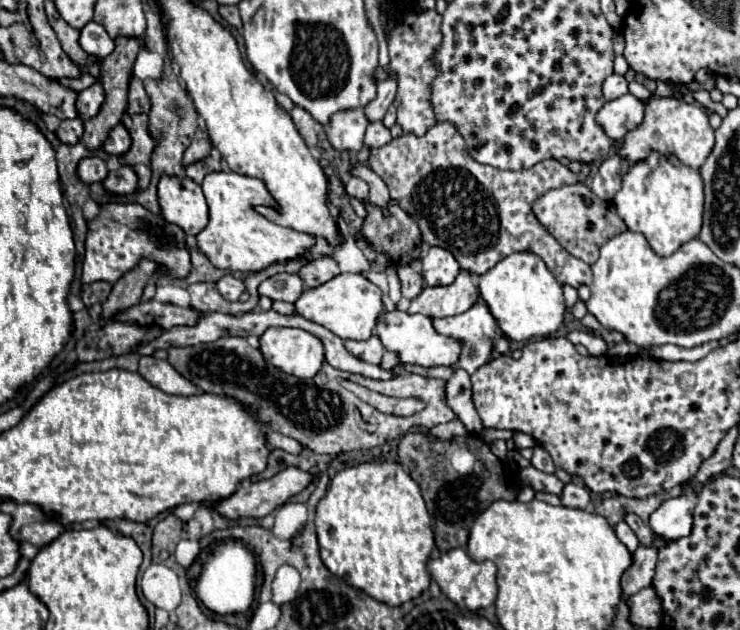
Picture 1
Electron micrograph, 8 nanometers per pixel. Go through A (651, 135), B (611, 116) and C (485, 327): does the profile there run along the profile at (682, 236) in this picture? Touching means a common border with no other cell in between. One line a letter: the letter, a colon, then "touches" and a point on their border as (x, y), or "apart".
A: touches (649, 156)
B: apart
C: apart

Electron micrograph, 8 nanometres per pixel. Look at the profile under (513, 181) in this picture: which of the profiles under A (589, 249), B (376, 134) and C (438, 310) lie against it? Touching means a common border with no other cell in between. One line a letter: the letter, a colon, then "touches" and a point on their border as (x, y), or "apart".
A: touches (547, 229)
B: touches (382, 144)
C: touches (469, 272)

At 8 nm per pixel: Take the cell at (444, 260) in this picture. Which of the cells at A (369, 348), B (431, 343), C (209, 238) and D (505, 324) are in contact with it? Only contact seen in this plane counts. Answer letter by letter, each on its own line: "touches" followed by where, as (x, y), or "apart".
A: apart
B: apart
C: apart
D: apart

